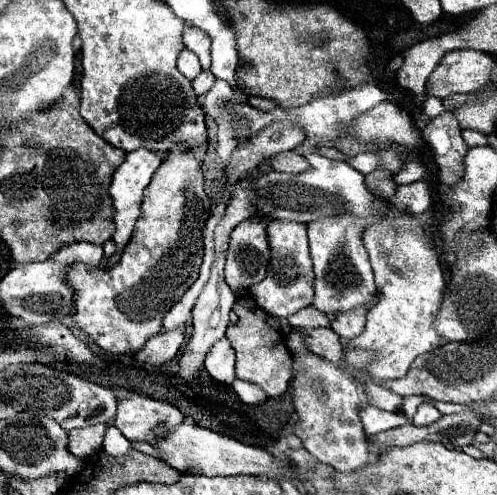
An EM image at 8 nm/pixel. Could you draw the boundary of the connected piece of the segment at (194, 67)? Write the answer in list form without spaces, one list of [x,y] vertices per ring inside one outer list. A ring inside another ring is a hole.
[[[183,48],[183,52],[179,54],[177,66],[179,66],[179,72],[189,80],[193,80],[201,72],[201,64],[199,64],[197,56],[193,56],[193,52],[189,52],[187,48]]]

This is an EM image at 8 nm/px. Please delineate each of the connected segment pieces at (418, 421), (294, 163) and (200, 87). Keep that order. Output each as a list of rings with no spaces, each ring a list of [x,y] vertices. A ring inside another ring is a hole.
[[[425,402],[425,404],[419,406],[419,410],[417,410],[415,418],[413,418],[413,424],[415,424],[415,426],[429,426],[429,424],[437,422],[439,418],[441,418],[441,412],[439,412],[433,404]]]
[[[291,150],[291,152],[281,152],[281,154],[273,156],[273,158],[269,160],[269,164],[271,164],[273,170],[277,170],[277,172],[293,172],[293,174],[305,172],[305,170],[309,168],[307,160],[305,160],[301,154],[293,152],[293,150]]]
[[[201,72],[201,74],[193,80],[193,90],[195,90],[195,94],[201,96],[201,94],[209,92],[209,88],[213,86],[213,80],[215,80],[215,76],[213,76],[211,72]]]

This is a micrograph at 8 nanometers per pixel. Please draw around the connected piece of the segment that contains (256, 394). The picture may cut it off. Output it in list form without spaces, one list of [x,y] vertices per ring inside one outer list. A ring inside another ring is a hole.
[[[235,378],[232,383],[233,390],[235,390],[235,394],[239,396],[239,400],[243,402],[243,404],[249,404],[249,406],[253,406],[253,404],[261,404],[261,402],[265,402],[265,392],[261,392],[261,388],[257,388],[255,384],[249,384],[249,382],[243,382],[243,380],[239,380],[239,378]]]

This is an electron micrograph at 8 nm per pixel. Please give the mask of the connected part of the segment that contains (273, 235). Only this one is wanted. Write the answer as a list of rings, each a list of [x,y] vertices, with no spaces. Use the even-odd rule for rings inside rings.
[[[269,220],[267,222],[267,236],[271,246],[269,258],[269,272],[261,284],[249,288],[253,300],[271,316],[287,318],[301,308],[313,304],[313,284],[315,276],[311,270],[311,256],[309,256],[309,242],[307,242],[307,226],[299,222],[285,222],[285,220]]]

